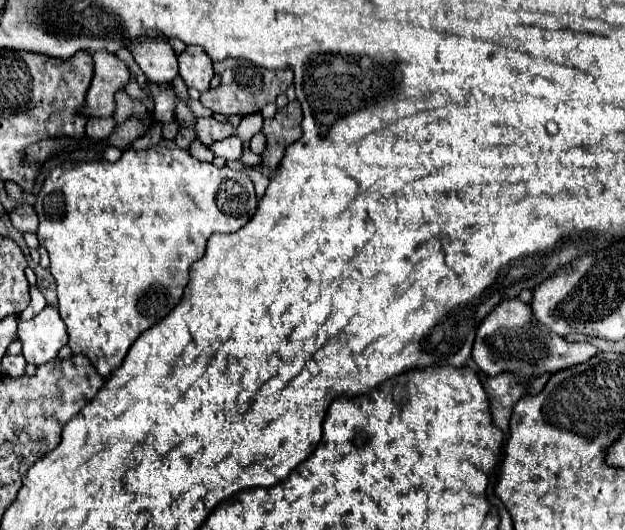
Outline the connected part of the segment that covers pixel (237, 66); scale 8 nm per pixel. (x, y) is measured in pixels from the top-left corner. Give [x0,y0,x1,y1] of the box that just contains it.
[200,59,292,115]

